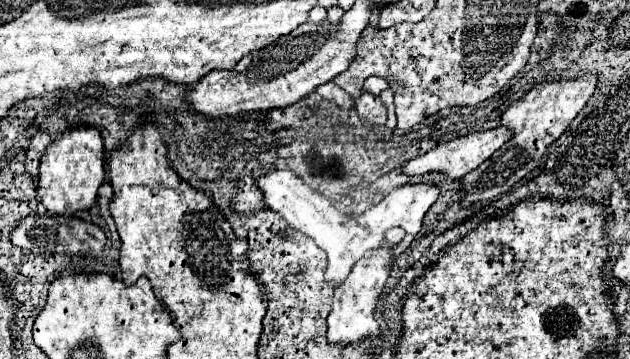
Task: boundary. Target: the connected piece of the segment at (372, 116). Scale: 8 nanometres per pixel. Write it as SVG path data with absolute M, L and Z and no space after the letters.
M363 92L361 98L355 102L355 110L363 122L369 122L371 126L383 126L387 120L387 110L381 104L381 100L369 92Z

